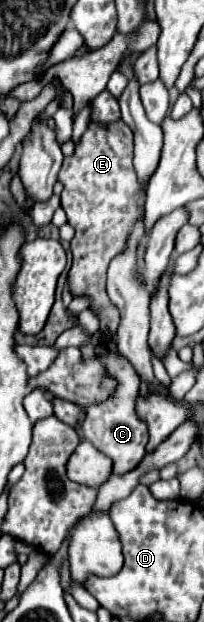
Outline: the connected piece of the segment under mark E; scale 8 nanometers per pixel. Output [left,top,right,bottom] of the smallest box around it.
[58,120,144,334]

